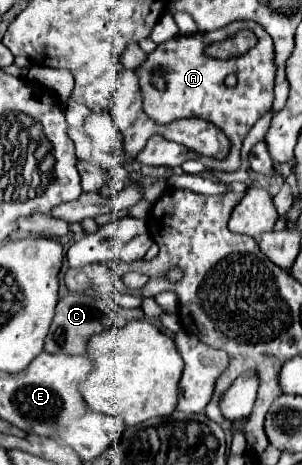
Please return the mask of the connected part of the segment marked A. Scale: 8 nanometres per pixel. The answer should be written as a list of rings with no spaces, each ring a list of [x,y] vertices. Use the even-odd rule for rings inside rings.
[[[250,20],[232,22],[230,26],[224,26],[220,30],[208,32],[208,34],[190,34],[190,36],[176,36],[172,40],[166,40],[158,44],[154,52],[148,54],[146,62],[134,70],[140,80],[142,90],[142,108],[148,118],[152,118],[156,124],[170,124],[178,118],[190,118],[200,116],[196,112],[202,112],[202,118],[208,122],[214,122],[222,132],[230,138],[232,150],[226,158],[226,162],[214,162],[212,158],[204,158],[202,164],[208,170],[222,170],[222,172],[234,172],[240,166],[240,146],[250,128],[270,110],[274,102],[274,82],[276,82],[276,66],[274,66],[274,46],[272,38],[266,34],[266,30]],[[238,30],[252,30],[258,36],[258,44],[250,48],[246,54],[228,58],[228,60],[216,60],[202,56],[202,40],[222,40]],[[162,68],[166,72],[166,90],[158,92],[154,86],[150,86],[150,70]],[[226,74],[236,74],[238,84],[234,88],[228,88],[224,84]]]

